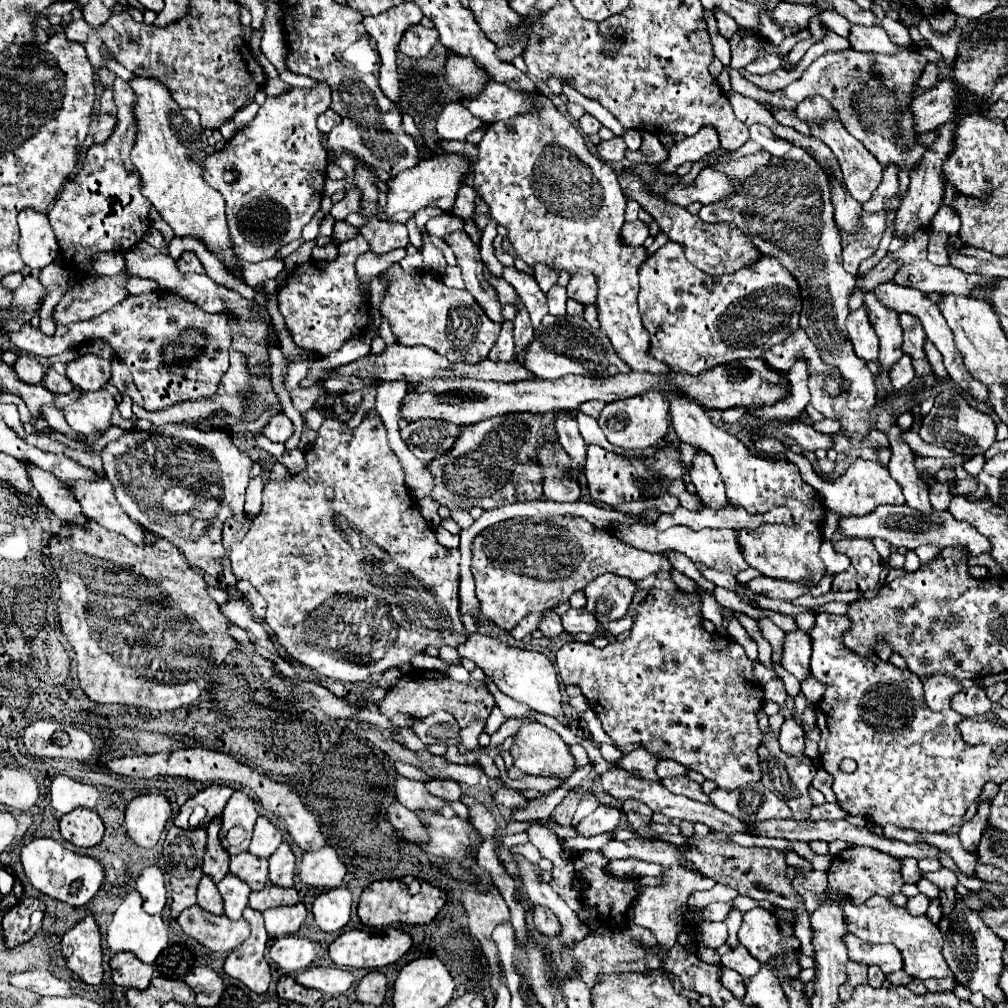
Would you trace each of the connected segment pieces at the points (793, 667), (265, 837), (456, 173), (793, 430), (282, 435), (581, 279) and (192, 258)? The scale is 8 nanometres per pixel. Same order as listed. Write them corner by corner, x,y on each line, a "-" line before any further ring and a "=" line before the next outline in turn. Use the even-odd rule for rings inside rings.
805,630
785,632
781,666
791,672
797,680
809,676
809,656
811,656
811,636
=
259,816
255,822
255,832
253,832
253,840
249,846
249,854
257,858
269,858
281,842
283,842
281,830
273,826
265,816
=
435,156
429,160
421,160
415,168
403,170
397,176
389,176
385,214
393,216
399,210
407,210
413,214
425,206
437,206
443,212
453,210
457,190
469,172
469,164
471,162
465,160
463,156
=
795,420
795,422
785,422
785,424
781,426
781,432
787,434
791,440
795,440
803,450
815,452
815,450
819,450
819,448
831,450
831,448
835,446
835,442
833,442
833,438
831,438
829,434
821,434
821,432
813,430
811,426
801,424
801,422
797,422
797,420
=
277,412
269,418
267,426
263,428
263,434
273,442
285,442
293,434
293,422
283,412
=
577,272
567,284
567,296
581,302
581,304
593,304
597,296
595,276
591,272
=
183,252
181,258
177,258
177,266
183,272
201,272
201,274
205,274
205,268
201,266
199,258
195,256
195,252

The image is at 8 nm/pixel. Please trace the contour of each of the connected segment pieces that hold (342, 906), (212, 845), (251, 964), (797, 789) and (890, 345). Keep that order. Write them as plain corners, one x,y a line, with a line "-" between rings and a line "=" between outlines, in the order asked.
333,888
321,892
313,902
315,924
323,932
337,932
347,926
351,914
351,892
345,888
=
219,818
207,826
207,850
203,858
203,872
211,876
215,884
229,872
229,854
221,848
221,842
217,836
219,828
221,828
=
247,906
243,918
251,926
251,936
227,956
223,964
223,972
231,978
241,980
249,990
257,994
265,994
271,982
271,972
265,960
267,931
263,926
263,914
253,912
253,908
=
771,732
763,740
763,744
759,748
759,756
761,756
761,772
763,772
761,782
763,782
763,786
769,788
773,794
777,794
781,800
785,800
785,804
793,812
793,820
797,820
797,822
809,820
809,812
813,808
813,802
809,796
809,786
811,786
811,780
817,772
811,758
801,756
801,760
793,760
793,756
783,756
783,752
777,744
777,738
=
875,294
863,296
863,306
867,310
869,322
875,328
879,340
881,340
881,358
879,364
885,370
891,370
891,366
903,356
901,352
901,326
899,326
899,314
887,306
883,306

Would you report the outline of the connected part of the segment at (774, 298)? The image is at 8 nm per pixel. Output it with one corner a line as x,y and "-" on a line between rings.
667,242
641,266
639,312
651,340
649,354
675,372
685,370
697,374
733,360
761,358
761,352
767,352
773,344
781,344
781,340
799,326
801,292
795,276
775,256
761,254
753,264
735,274
709,276
687,262
681,244

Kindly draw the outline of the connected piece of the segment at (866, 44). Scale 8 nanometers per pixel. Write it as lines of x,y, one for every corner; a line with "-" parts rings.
851,24
849,36
847,36
849,44
853,50
865,50
865,52
883,52
883,54
893,54
893,52
901,52
905,48
895,46
887,32
881,26
857,26

